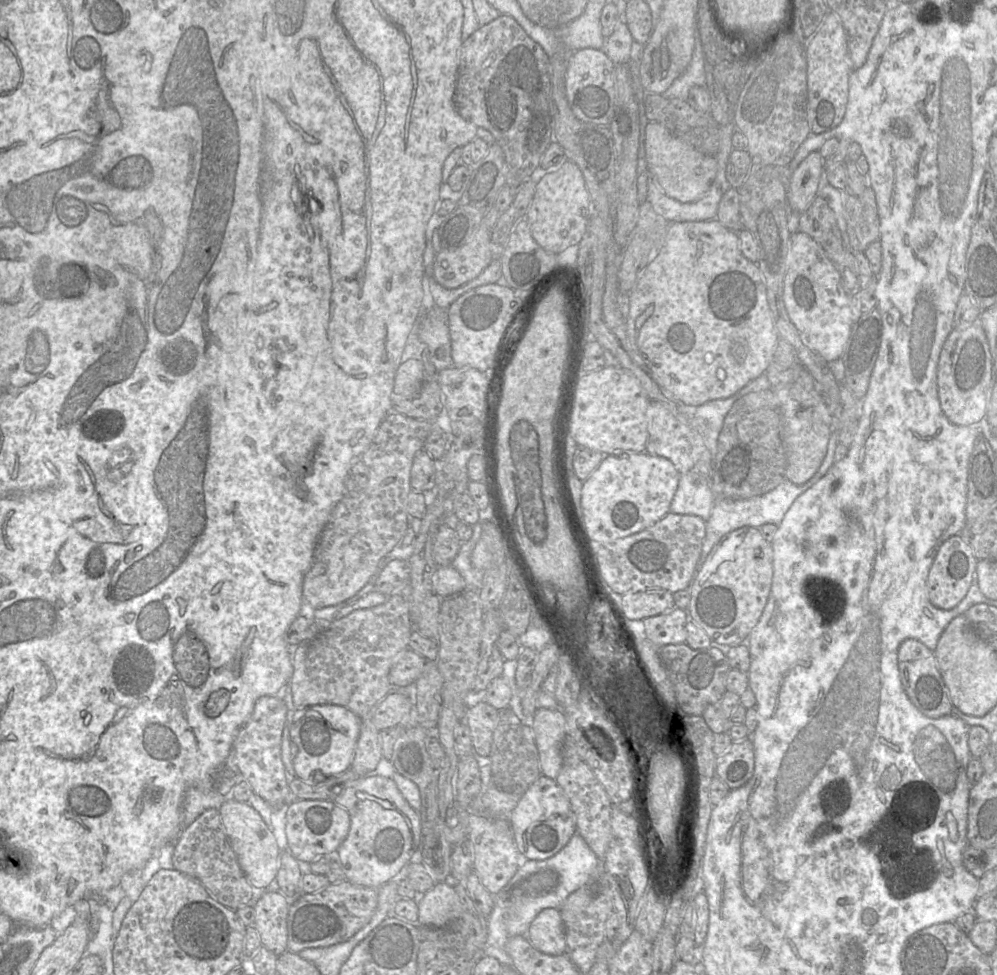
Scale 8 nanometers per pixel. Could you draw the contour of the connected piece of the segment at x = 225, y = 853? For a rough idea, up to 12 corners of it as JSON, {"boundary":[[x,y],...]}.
{"boundary":[[204,811],[174,842],[173,869],[222,905],[251,905],[221,821]]}

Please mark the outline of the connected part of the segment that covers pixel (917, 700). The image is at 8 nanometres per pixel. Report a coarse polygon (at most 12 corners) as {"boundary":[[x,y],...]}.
{"boundary":[[919,640],[898,648],[907,696],[930,718],[953,704],[933,651]]}

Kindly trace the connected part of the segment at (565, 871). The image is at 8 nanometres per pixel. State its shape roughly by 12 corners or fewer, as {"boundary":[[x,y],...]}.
{"boundary":[[575,833],[554,856],[524,859],[495,895],[487,946],[506,949],[601,860]]}

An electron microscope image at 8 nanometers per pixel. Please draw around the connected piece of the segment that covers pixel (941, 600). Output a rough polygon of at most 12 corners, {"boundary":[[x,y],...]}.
{"boundary":[[961,535],[942,543],[928,597],[950,610],[965,597],[978,559]]}

